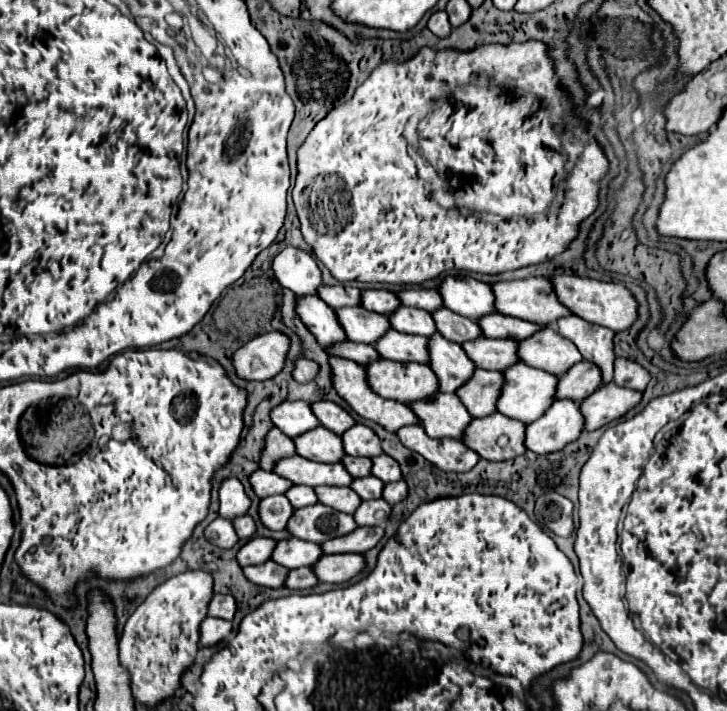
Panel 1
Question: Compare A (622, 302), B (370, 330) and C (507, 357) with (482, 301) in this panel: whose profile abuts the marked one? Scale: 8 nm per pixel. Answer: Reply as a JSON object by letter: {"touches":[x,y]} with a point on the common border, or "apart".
{"A":"apart","B":"apart","C":"apart"}

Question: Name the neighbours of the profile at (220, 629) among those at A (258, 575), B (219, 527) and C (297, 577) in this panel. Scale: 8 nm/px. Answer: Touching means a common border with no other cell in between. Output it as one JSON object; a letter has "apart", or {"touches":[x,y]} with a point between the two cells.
{"A":"apart","B":"apart","C":"apart"}

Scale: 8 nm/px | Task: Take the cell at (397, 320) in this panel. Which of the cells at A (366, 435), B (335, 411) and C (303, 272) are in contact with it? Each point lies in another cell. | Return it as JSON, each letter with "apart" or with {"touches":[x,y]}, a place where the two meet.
{"A":"apart","B":"apart","C":"apart"}

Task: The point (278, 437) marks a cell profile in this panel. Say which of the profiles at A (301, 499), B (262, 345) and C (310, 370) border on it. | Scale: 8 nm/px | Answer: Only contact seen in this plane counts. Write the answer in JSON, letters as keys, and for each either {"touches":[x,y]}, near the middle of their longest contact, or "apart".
{"A":"apart","B":"apart","C":"apart"}

